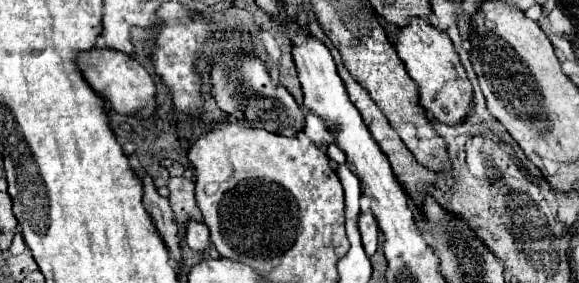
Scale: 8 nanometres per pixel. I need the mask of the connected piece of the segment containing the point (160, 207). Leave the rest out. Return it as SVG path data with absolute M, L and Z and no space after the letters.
M136 172L136 176L140 178L142 186L144 186L144 208L148 210L154 226L158 228L160 236L164 238L168 250L170 250L170 256L174 260L180 260L182 254L180 254L180 248L178 248L178 228L176 228L176 222L174 222L174 212L170 208L170 202L168 198L162 198L154 184L152 184L152 178L144 172Z

